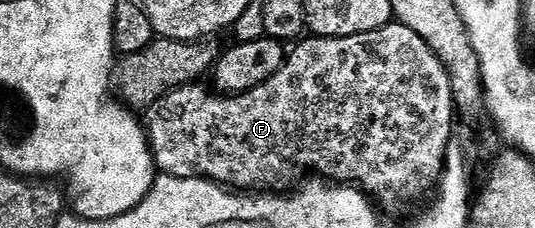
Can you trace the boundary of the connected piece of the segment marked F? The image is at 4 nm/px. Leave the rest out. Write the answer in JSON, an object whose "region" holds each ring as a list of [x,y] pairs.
{"region":[[[397,21],[352,37],[326,39],[306,37],[295,51],[291,50],[287,54],[286,62],[276,74],[265,79],[260,86],[254,87],[251,91],[239,91],[227,97],[213,90],[210,92],[208,88],[201,87],[203,84],[197,81],[168,92],[149,112],[151,115],[150,123],[148,122],[148,138],[154,166],[161,174],[173,175],[176,179],[213,179],[214,182],[231,189],[278,189],[281,188],[281,183],[288,182],[297,171],[314,171],[310,173],[317,173],[333,182],[360,186],[373,200],[379,204],[382,202],[386,207],[402,207],[406,201],[422,198],[435,186],[443,172],[445,153],[452,131],[449,131],[449,121],[436,107],[440,91],[435,81],[443,80],[445,75],[441,61],[426,44],[425,39]]]}

